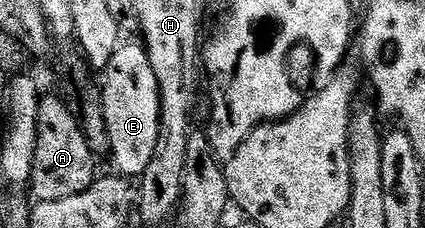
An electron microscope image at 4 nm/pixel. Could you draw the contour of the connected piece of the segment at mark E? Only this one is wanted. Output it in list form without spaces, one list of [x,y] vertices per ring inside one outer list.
[[[143,45],[117,46],[110,64],[102,72],[104,78],[104,115],[106,116],[106,128],[110,136],[110,158],[116,161],[116,166],[121,175],[141,176],[146,172],[150,162],[154,160],[156,149],[160,147],[160,88],[154,74],[154,68],[148,59],[147,49]]]

